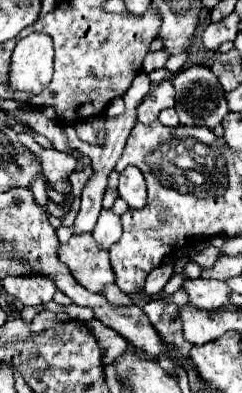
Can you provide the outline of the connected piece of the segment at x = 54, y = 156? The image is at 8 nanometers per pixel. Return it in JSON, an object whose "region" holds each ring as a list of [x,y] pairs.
{"region":[[[21,133],[19,135],[19,141],[23,141],[25,147],[31,147],[31,151],[35,151],[41,157],[43,175],[53,183],[53,189],[57,189],[59,193],[71,195],[69,175],[77,167],[75,157],[69,155],[69,153],[55,151],[55,149],[43,149],[41,145],[37,145],[37,141],[29,133]]]}

